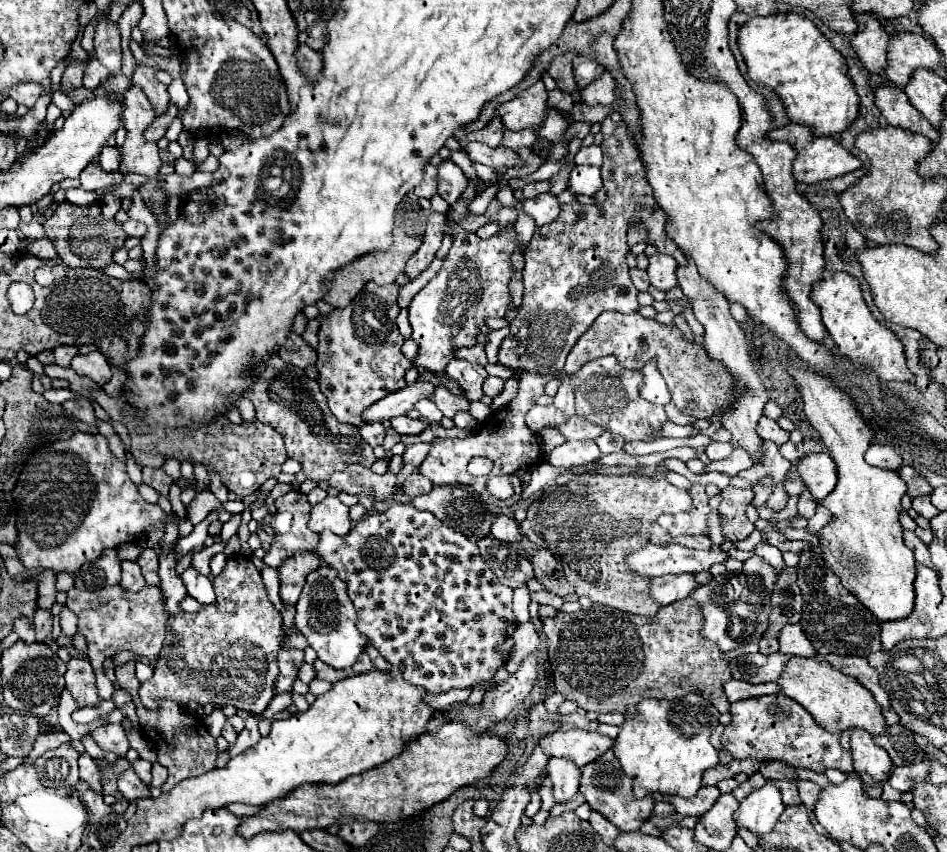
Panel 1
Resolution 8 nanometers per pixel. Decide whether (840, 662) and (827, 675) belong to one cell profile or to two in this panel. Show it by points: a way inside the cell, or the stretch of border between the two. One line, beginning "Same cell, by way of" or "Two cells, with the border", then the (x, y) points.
Two cells, with the border (824, 658), (833, 668), (847, 676), (851, 676), (851, 678), (855, 678), (859, 684), (867, 688), (882, 709)

